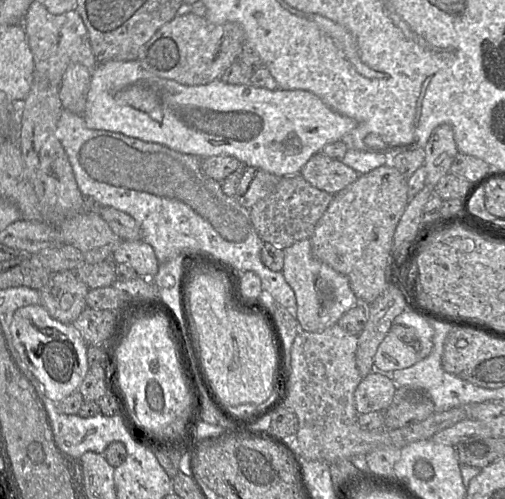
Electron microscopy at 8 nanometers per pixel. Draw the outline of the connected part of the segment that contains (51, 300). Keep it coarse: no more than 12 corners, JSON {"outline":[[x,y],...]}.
{"outline":[[74,271],[56,272],[39,289],[54,319],[72,324],[89,290]]}

